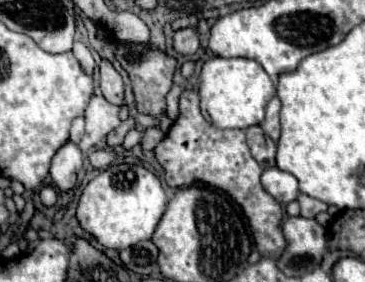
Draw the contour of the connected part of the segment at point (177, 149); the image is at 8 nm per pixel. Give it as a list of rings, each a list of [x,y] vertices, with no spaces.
[[[184,89],[180,97],[180,115],[166,133],[166,137],[154,149],[158,163],[164,167],[164,179],[170,187],[190,187],[194,183],[206,183],[226,191],[242,209],[248,219],[254,245],[262,257],[278,259],[284,251],[284,235],[280,229],[282,207],[260,185],[262,167],[250,155],[246,135],[242,129],[218,129],[210,125],[198,107],[198,93]]]

